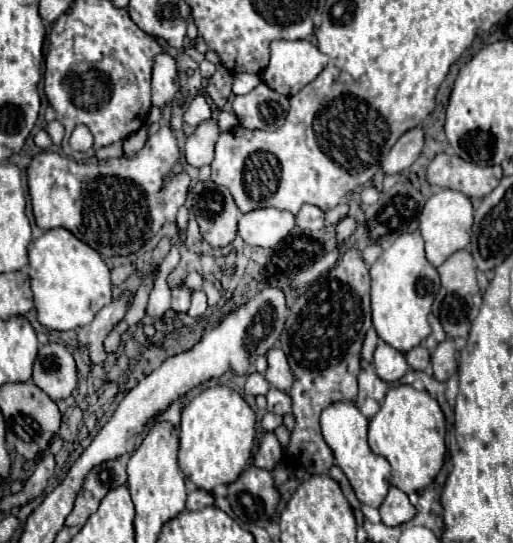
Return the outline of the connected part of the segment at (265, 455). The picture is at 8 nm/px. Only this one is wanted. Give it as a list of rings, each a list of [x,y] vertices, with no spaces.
[[[265,433],[261,445],[259,445],[259,451],[255,455],[255,465],[261,467],[261,469],[269,469],[273,471],[273,467],[283,459],[283,451],[281,451],[281,445],[277,441],[277,437],[273,433]]]

